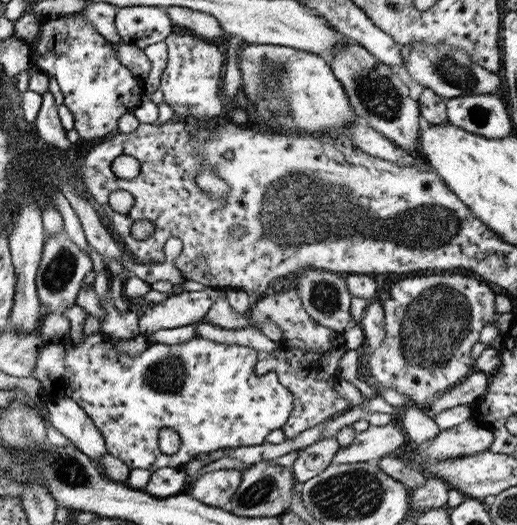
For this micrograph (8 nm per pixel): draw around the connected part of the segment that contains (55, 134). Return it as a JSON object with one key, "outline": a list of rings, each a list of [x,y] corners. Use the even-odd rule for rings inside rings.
{"outline":[[[48,90],[40,95],[40,109],[33,121],[37,136],[39,136],[43,142],[65,152],[74,151],[75,145],[67,140],[65,129],[63,129],[57,118],[57,105],[55,105],[55,102],[53,101],[53,96]]]}

